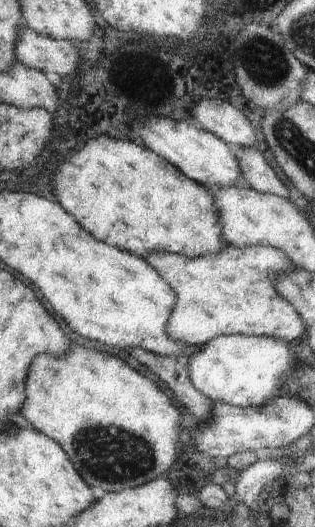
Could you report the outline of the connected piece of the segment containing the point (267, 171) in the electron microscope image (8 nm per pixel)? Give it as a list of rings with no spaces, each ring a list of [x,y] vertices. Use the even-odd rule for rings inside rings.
[[[244,147],[235,159],[246,186],[261,193],[287,198],[288,190],[255,148]]]

